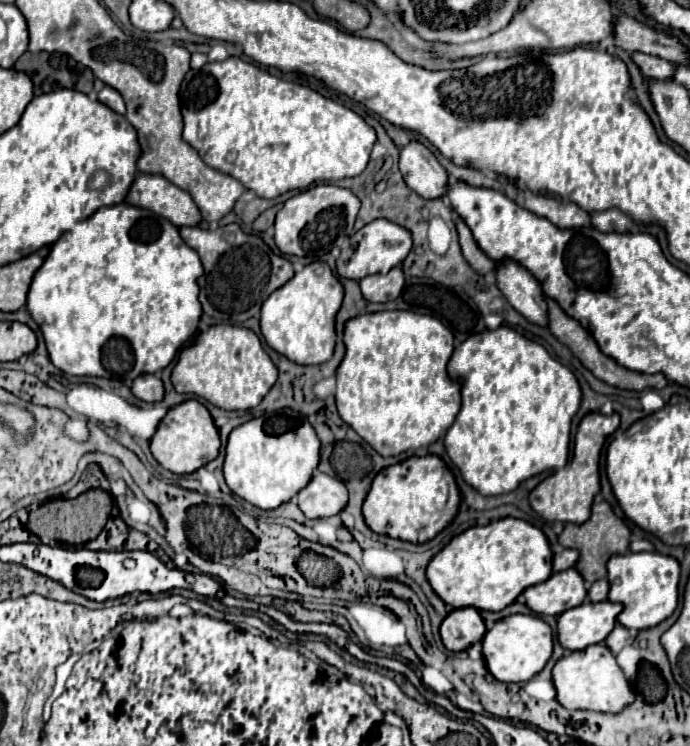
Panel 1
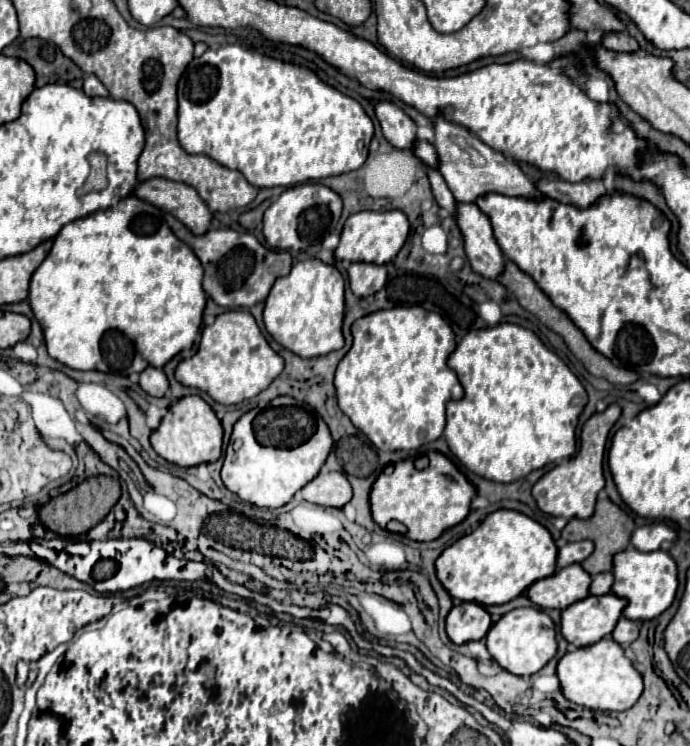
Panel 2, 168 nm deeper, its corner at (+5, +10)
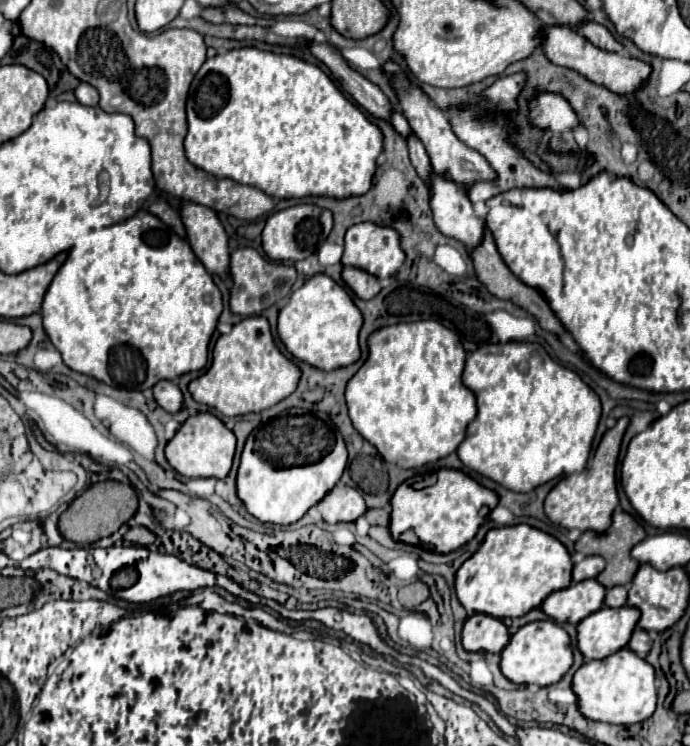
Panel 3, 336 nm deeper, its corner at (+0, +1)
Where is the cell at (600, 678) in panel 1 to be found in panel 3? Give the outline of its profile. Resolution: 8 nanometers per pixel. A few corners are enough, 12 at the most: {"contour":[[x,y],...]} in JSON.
{"contour":[[628,647],[584,663],[582,715],[612,725],[656,711],[654,667]]}

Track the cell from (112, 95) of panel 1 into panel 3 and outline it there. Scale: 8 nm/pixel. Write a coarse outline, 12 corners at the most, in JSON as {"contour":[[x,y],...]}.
{"contour":[[80,83],[74,89],[78,103],[96,107],[98,91],[88,85]]}

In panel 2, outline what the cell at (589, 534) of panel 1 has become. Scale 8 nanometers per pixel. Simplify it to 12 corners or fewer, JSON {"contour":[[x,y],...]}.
{"contour":[[605,492],[593,516],[569,520],[565,540],[591,540],[581,562],[595,576],[613,568],[613,556],[629,546],[633,518]]}

